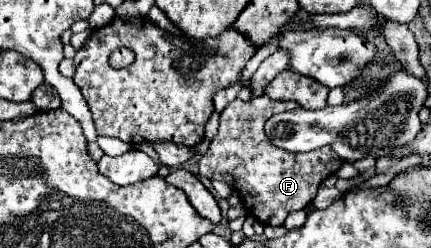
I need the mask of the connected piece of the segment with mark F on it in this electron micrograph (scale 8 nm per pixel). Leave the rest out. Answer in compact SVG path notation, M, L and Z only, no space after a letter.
M260 95L250 101L234 99L220 113L220 129L210 141L208 151L200 157L200 177L210 181L224 181L238 191L244 207L264 225L282 225L290 211L304 209L316 197L318 185L342 165L338 155L330 147L322 147L310 153L290 153L274 147L264 133L264 123L280 113L296 109L294 101L272 101Z

